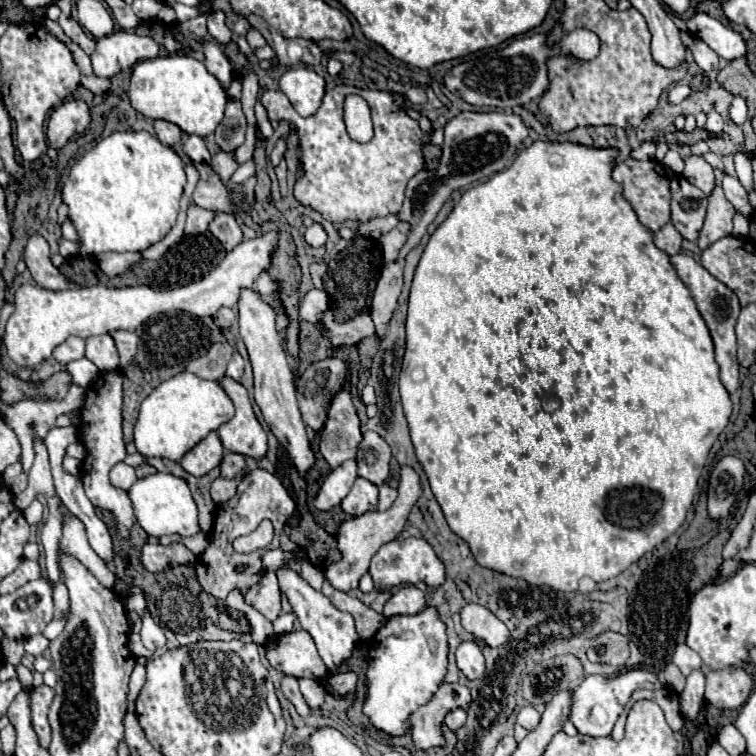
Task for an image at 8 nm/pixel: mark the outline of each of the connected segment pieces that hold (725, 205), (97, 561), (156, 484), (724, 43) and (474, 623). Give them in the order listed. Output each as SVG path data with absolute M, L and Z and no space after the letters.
M717 185L713 193L709 195L709 209L707 209L707 219L699 235L699 249L711 247L715 241L727 237L733 233L733 205L727 201L723 189Z
M61 511L61 515L63 515L63 535L59 539L57 559L61 555L75 557L77 561L81 561L101 581L101 585L113 589L115 575L107 569L105 561L91 549L91 545L87 541L85 525L73 513L69 513L69 511Z
M153 473L143 479L137 479L133 487L127 491L131 505L135 509L137 523L147 531L149 537L163 537L171 533L179 533L183 537L195 535L199 531L197 523L197 505L193 503L189 485L171 473Z
M693 15L687 21L687 31L693 37L705 41L719 57L725 57L729 61L739 59L747 53L747 45L741 33L721 25L717 19L709 15Z
M465 605L461 609L461 625L465 631L473 633L475 639L485 641L489 647L499 647L509 643L509 629L483 605Z

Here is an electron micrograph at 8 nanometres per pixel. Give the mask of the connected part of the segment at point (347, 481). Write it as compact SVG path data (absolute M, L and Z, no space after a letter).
M345 461L341 467L333 469L327 479L323 481L323 487L315 499L315 507L321 511L327 511L335 505L339 505L339 501L351 491L353 483L357 479L357 463Z

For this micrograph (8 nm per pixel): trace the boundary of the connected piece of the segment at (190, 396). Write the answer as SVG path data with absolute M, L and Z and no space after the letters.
M183 371L175 375L173 379L167 379L161 385L157 385L153 393L143 401L137 423L135 423L135 445L137 445L137 451L145 457L163 457L163 459L179 461L191 447L195 447L211 431L217 431L231 417L233 417L233 403L219 381L207 381L197 377L195 373Z

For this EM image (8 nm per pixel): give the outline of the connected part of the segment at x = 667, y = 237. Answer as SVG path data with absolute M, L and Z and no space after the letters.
M669 223L669 225L665 225L661 231L655 233L655 245L657 245L659 249L663 249L665 253L669 253L669 255L677 255L677 253L681 253L683 237L681 237L681 233Z

